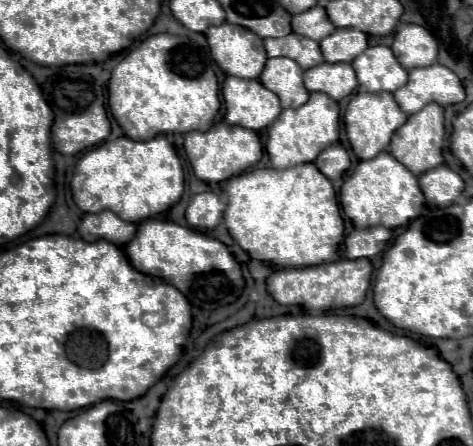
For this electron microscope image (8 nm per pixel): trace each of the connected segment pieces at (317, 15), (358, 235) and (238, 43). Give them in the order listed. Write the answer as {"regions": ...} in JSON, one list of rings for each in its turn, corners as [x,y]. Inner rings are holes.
{"regions":[[[[318,4],[312,10],[300,12],[296,16],[292,16],[292,32],[312,38],[316,42],[320,42],[322,38],[326,38],[328,34],[332,34],[336,28],[332,26],[326,10]]],[[[366,228],[366,230],[354,230],[346,236],[346,258],[372,258],[380,252],[384,252],[392,232],[386,228]]],[[[224,22],[220,26],[210,26],[206,30],[206,38],[214,62],[226,74],[238,78],[258,78],[264,70],[266,50],[262,38],[250,30]]]]}

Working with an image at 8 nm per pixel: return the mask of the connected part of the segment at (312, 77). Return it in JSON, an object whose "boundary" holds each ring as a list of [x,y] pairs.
{"boundary":[[[324,62],[304,72],[304,86],[308,92],[324,92],[334,100],[340,100],[352,94],[358,82],[350,64]]]}

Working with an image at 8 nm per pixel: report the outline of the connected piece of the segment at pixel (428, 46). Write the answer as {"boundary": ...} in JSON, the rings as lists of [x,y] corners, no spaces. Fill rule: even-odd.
{"boundary":[[[404,24],[392,44],[392,52],[396,54],[398,62],[410,70],[416,66],[430,66],[436,62],[438,44],[434,36],[418,24]]]}

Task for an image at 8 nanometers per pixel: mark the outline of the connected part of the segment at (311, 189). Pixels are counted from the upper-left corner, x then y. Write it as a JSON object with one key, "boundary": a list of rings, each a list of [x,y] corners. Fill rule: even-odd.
{"boundary":[[[300,164],[286,170],[260,168],[248,170],[225,182],[222,194],[226,203],[224,222],[230,236],[240,244],[250,258],[268,262],[278,268],[298,268],[316,266],[320,262],[330,262],[336,256],[338,244],[344,240],[344,222],[340,216],[340,206],[332,188],[332,182],[316,170],[316,164]]]}

